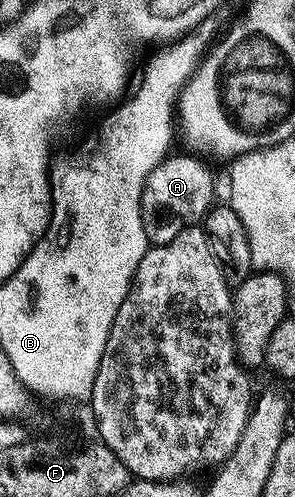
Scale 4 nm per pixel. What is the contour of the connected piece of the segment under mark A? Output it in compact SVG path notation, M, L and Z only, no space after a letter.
M167 155L144 182L142 221L147 241L151 245L172 242L172 238L176 238L180 230L193 228L205 221L215 200L214 176L204 161L197 160L194 156Z

